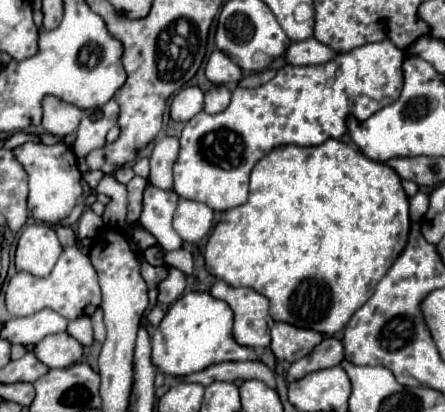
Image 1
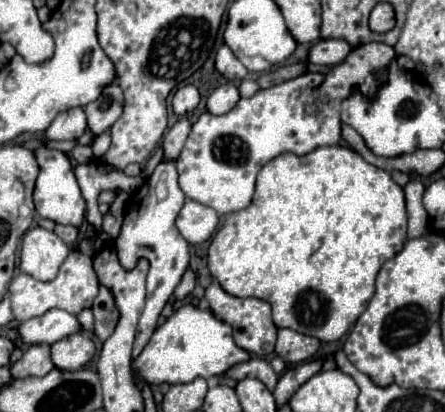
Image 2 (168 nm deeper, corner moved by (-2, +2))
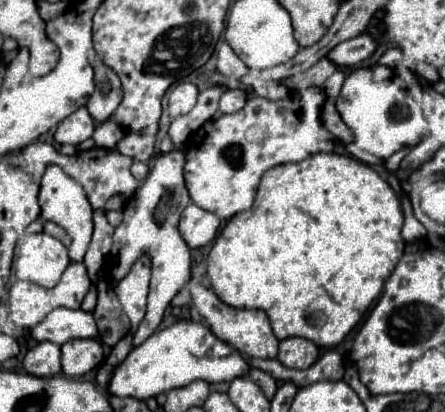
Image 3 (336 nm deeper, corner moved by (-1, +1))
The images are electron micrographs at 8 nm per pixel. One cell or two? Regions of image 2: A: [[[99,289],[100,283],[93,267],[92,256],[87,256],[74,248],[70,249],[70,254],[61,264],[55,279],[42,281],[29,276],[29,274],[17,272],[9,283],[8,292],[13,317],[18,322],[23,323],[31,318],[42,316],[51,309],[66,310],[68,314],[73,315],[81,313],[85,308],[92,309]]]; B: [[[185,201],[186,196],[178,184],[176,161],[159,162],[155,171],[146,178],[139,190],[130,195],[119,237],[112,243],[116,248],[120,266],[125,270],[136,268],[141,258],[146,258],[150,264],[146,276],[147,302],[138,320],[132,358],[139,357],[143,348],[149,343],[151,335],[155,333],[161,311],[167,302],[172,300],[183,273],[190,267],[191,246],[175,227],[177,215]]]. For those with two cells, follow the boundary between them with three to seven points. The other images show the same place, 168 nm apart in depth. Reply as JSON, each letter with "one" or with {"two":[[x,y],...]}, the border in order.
{"A":"one","B":"one"}

